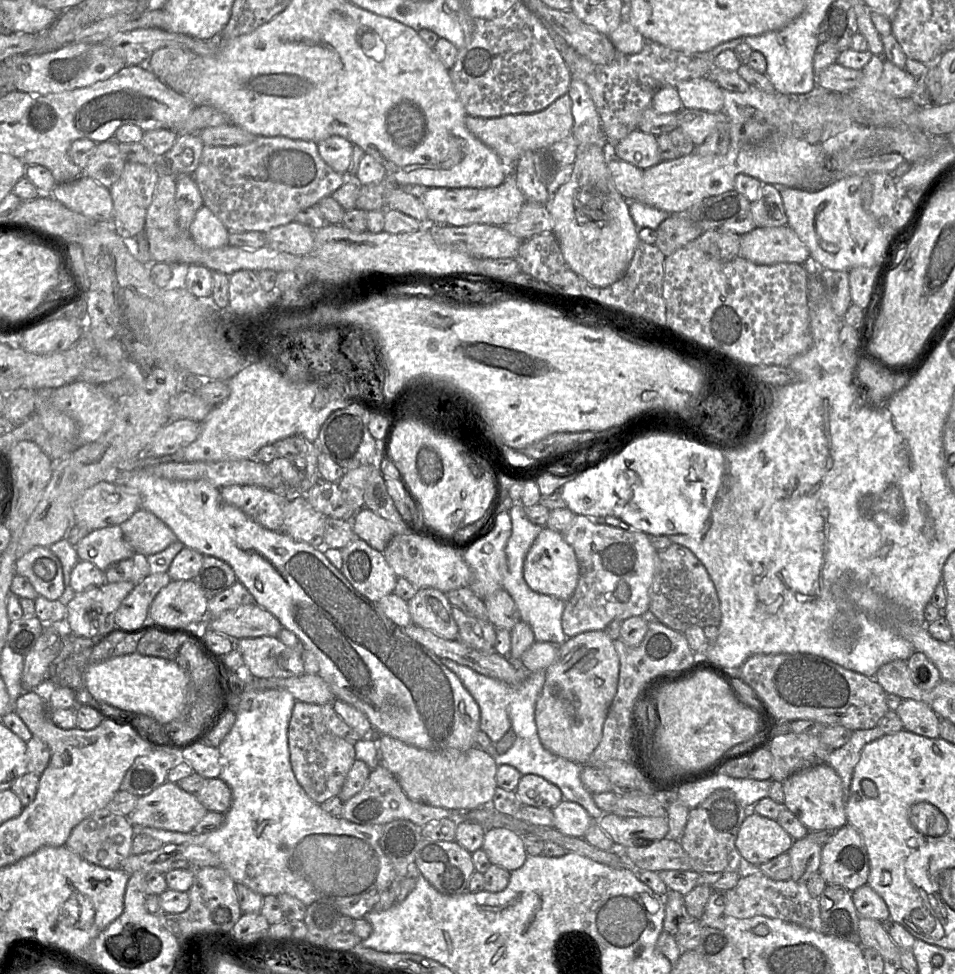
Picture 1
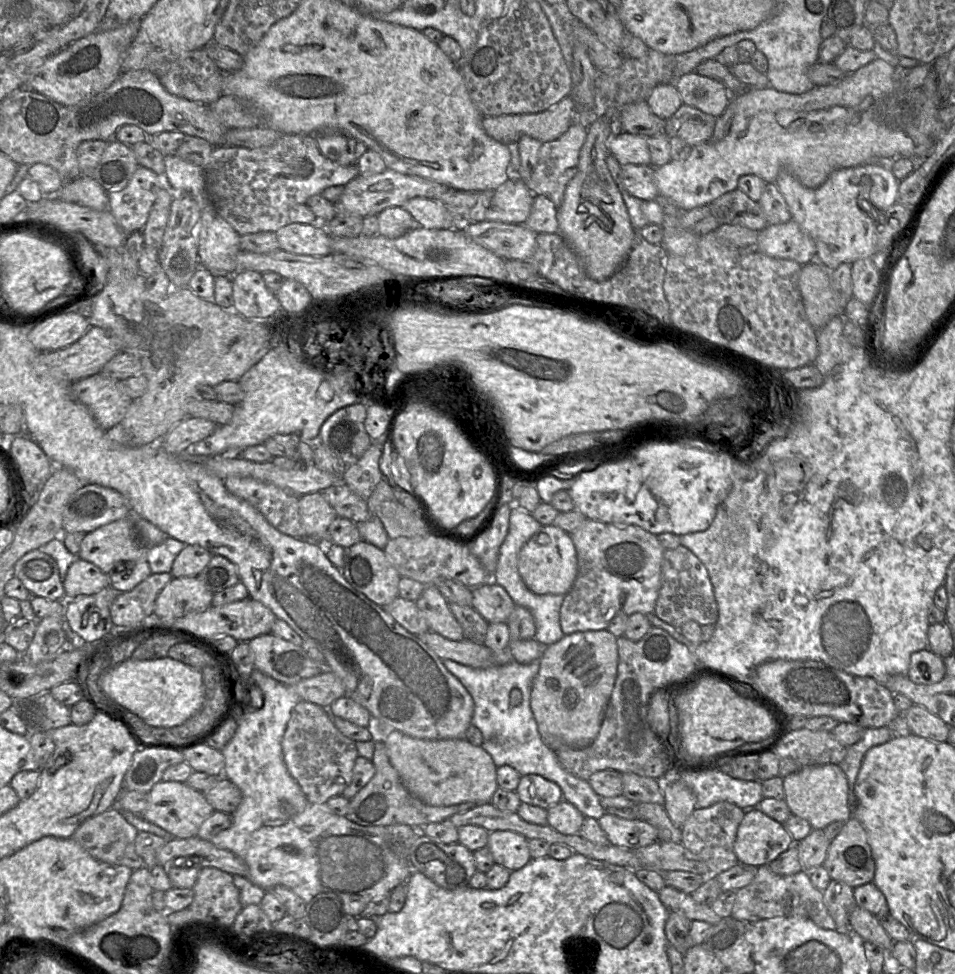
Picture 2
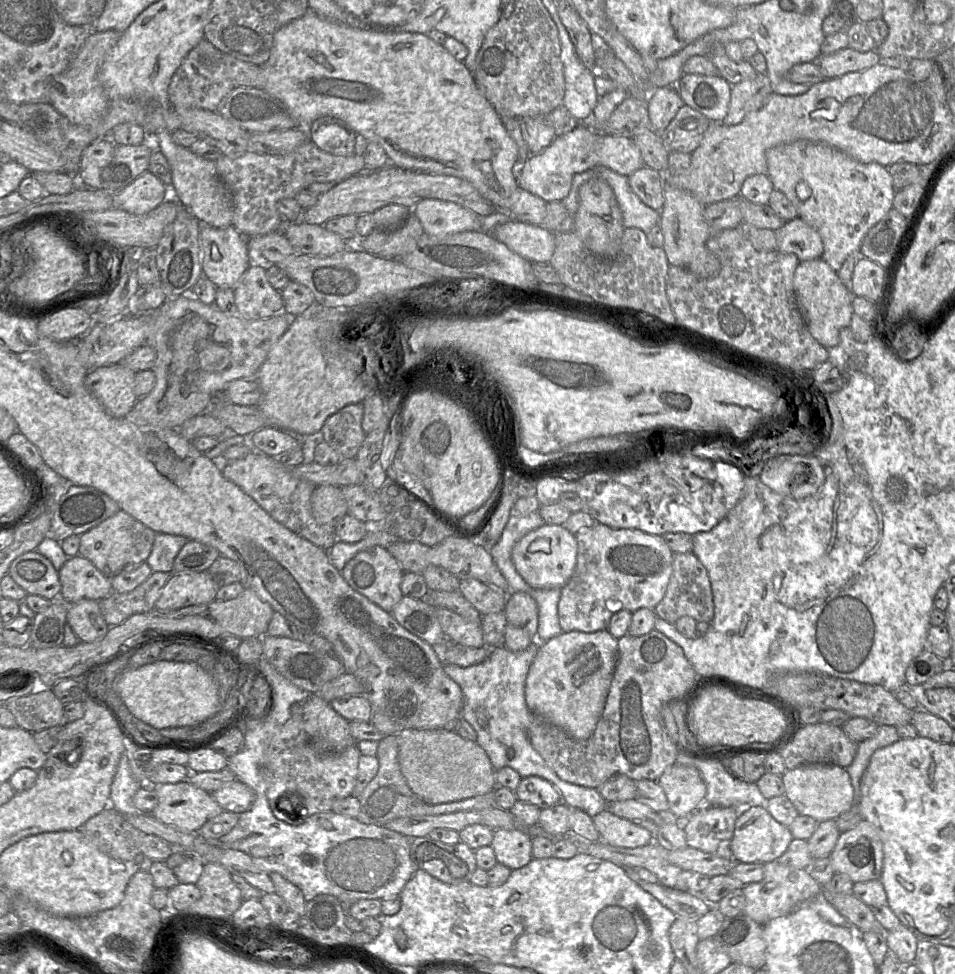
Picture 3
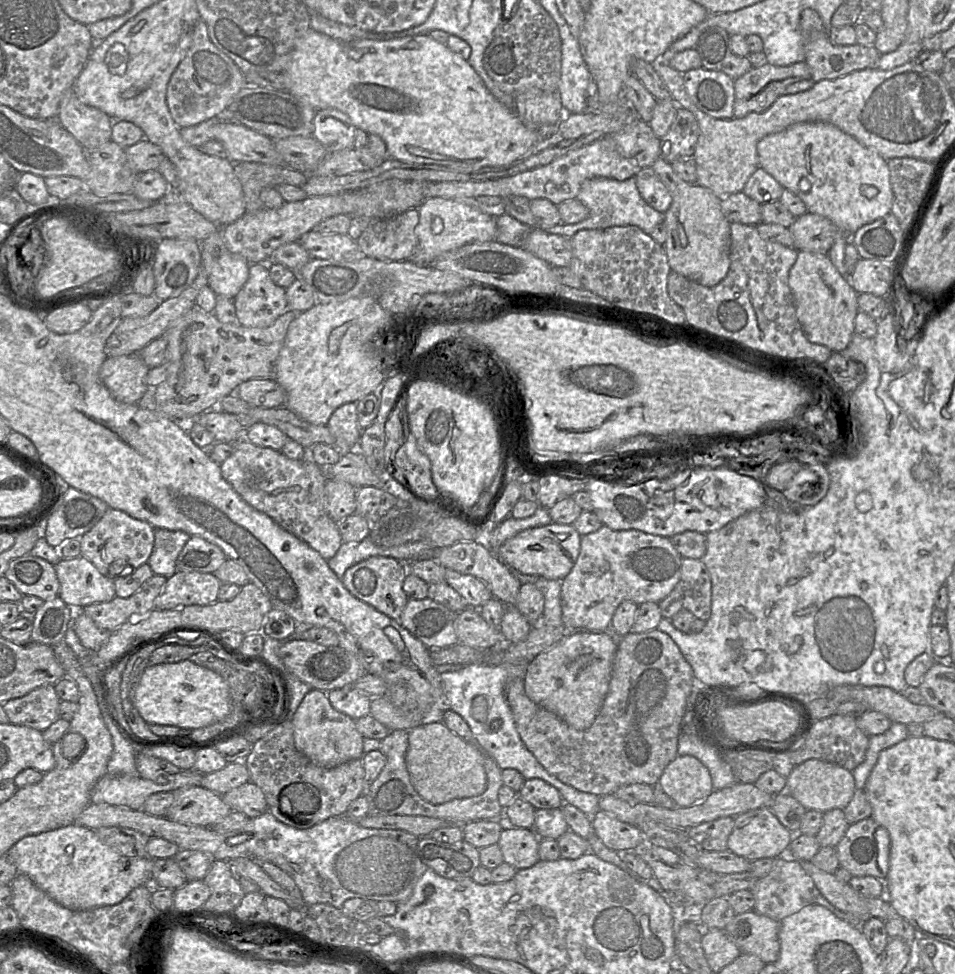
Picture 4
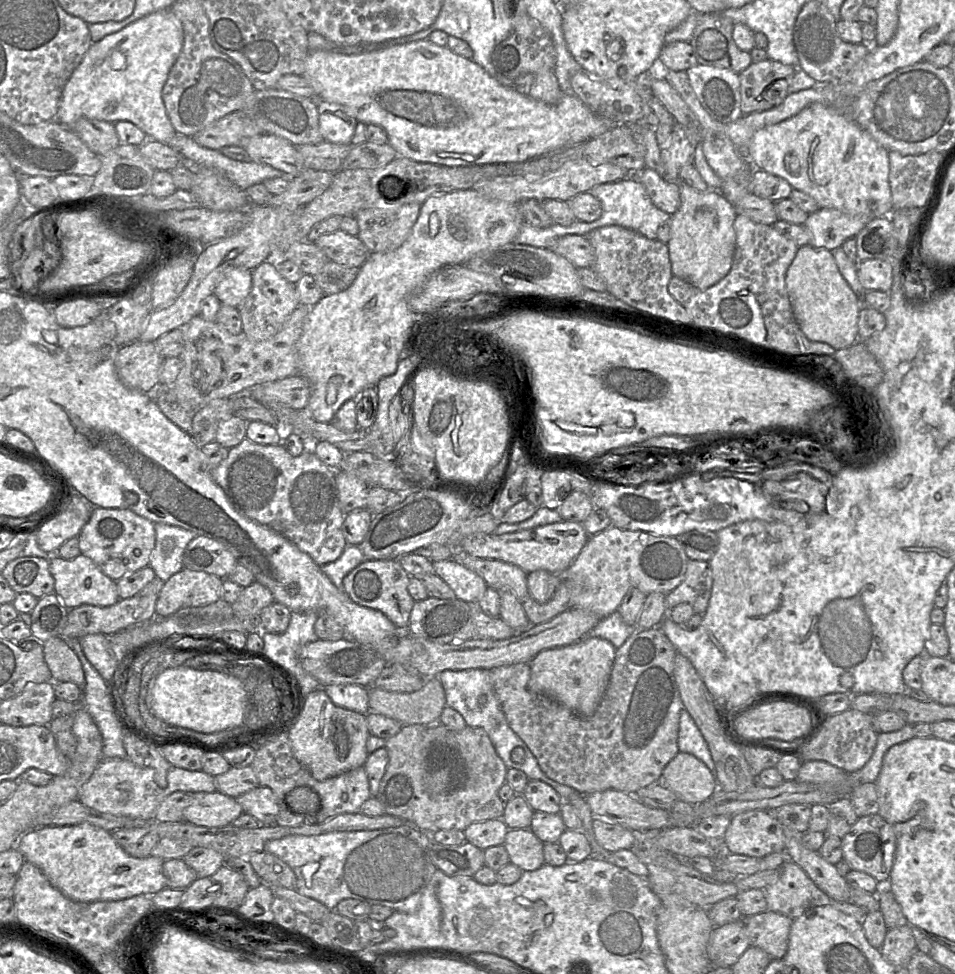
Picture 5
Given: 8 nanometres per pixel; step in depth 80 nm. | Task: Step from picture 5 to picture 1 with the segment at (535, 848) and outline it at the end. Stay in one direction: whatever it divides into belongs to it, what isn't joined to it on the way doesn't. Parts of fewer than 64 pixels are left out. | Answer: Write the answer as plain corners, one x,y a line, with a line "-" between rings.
506,828
486,829
482,849
491,864
509,872
519,869
528,856
523,838

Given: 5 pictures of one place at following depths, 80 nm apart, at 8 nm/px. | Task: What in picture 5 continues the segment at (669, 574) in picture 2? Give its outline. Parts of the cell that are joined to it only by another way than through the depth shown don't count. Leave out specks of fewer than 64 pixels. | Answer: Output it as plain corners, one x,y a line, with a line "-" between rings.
689,559
683,581
666,594
666,612
680,603
689,603
695,613
703,615
711,596
712,583
713,574
708,561

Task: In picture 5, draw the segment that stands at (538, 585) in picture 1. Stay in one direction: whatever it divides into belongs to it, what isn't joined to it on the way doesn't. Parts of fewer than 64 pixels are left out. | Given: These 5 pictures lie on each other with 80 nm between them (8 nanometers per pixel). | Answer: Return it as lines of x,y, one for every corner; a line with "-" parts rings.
562,520
513,533
466,538
456,544
455,548
475,557
501,560
516,565
527,573
546,570
558,574
570,566
588,538
589,535
581,523

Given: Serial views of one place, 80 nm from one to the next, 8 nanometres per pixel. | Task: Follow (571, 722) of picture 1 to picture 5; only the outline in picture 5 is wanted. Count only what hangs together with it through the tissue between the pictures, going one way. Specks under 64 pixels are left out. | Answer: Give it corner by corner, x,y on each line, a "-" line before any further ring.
590,636
566,646
543,650
529,662
529,689
551,697
582,718
589,718
605,693
615,653
616,648
610,641

